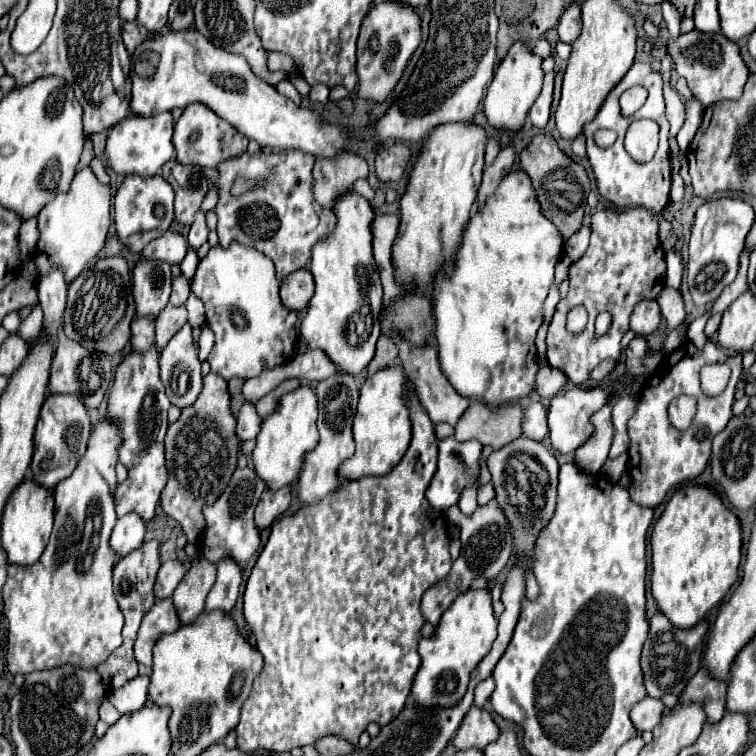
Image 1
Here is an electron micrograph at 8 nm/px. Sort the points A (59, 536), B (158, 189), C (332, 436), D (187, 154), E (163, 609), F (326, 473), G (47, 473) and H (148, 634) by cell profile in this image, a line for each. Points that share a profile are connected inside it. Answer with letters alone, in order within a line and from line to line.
A
B
C F
D
E H
G

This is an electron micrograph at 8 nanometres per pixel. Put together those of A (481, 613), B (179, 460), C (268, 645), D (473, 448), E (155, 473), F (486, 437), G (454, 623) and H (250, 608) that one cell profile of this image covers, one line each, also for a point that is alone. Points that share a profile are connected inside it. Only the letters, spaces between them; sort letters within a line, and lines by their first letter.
A G
B
C H
D
E
F

